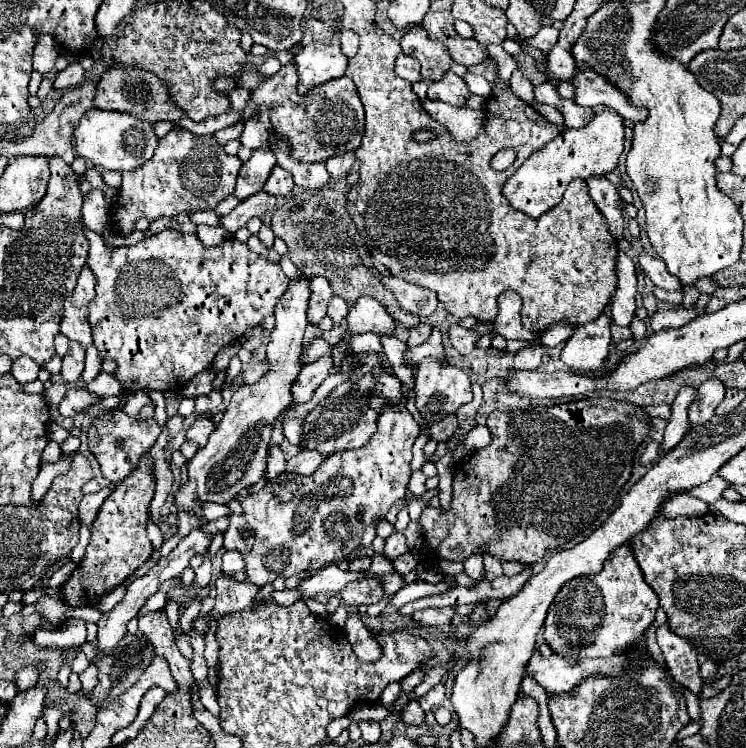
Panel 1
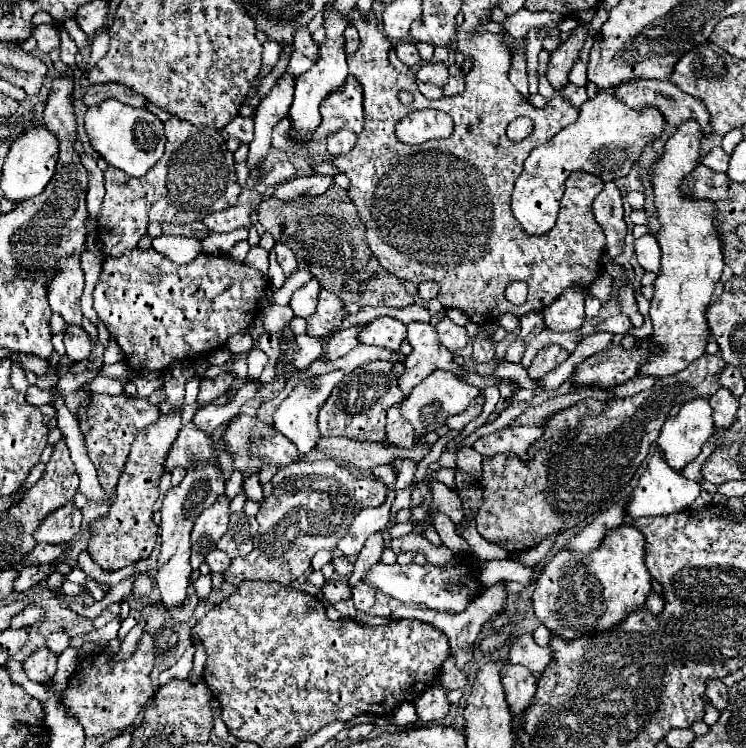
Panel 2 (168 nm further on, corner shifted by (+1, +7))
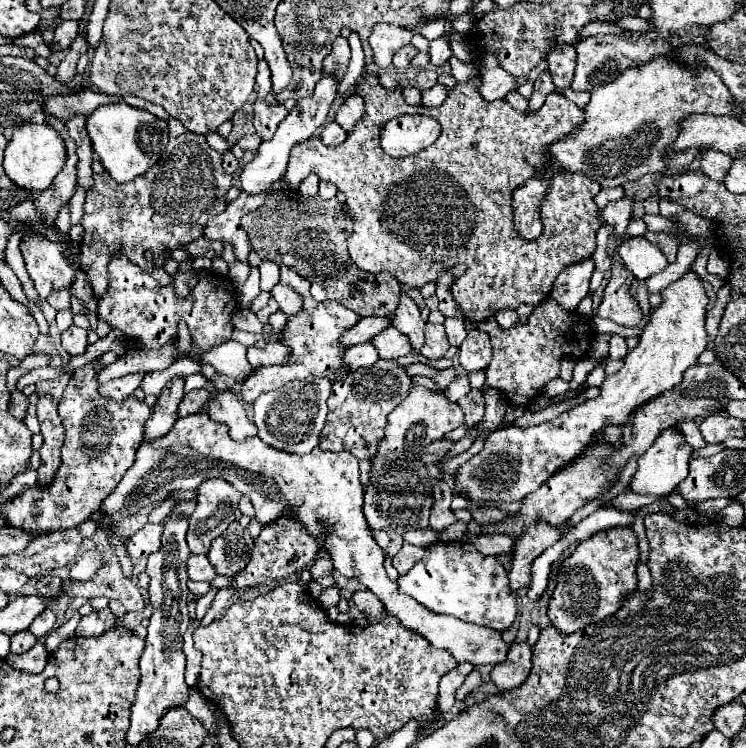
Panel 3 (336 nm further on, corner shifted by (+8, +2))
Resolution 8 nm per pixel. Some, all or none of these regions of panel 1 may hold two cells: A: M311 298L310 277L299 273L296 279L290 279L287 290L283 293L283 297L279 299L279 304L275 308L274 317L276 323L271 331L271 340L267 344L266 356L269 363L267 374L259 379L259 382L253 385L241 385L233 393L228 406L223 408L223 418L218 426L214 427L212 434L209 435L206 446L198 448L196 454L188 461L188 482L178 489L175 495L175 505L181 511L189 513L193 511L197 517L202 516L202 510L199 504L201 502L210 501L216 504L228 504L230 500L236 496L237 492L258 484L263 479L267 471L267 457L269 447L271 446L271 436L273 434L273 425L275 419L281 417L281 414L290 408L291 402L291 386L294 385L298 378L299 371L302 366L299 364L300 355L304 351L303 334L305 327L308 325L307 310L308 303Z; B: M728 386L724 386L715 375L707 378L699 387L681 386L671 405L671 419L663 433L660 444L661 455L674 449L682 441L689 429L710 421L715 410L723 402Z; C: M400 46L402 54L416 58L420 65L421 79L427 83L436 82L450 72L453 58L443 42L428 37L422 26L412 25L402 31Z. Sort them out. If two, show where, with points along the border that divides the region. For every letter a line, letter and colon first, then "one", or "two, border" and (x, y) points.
A: one
B: two, border (697, 387), (695, 398), (687, 410), (690, 428)
C: one

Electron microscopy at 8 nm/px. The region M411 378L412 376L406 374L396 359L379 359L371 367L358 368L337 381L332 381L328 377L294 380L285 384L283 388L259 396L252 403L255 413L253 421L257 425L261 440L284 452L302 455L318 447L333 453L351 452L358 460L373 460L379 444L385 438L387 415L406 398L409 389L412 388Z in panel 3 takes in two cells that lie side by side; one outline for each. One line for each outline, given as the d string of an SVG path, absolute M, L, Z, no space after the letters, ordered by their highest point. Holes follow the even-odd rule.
M379 359L369 368L358 368L334 381L326 403L328 413L319 435L318 448L333 453L351 452L358 460L373 460L385 438L387 415L406 398L412 388L411 378L396 359Z
M328 377L298 379L285 384L283 388L259 396L252 404L255 413L253 421L261 440L278 450L301 455L318 447L319 435L323 431L328 413L326 403L333 383Z

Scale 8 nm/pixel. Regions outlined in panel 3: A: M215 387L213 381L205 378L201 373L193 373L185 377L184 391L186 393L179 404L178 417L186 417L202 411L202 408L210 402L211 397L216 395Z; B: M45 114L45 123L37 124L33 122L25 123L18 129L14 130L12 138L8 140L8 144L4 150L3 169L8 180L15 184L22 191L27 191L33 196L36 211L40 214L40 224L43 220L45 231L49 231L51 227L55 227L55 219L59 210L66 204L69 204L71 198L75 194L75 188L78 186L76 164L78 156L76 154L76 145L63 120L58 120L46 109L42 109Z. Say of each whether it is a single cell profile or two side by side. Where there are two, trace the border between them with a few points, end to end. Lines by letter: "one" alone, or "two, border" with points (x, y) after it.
A: two, border (186, 393), (191, 389), (203, 387), (212, 396)
B: two, border (45, 123), (62, 140), (65, 148), (65, 160), (52, 182), (33, 196)

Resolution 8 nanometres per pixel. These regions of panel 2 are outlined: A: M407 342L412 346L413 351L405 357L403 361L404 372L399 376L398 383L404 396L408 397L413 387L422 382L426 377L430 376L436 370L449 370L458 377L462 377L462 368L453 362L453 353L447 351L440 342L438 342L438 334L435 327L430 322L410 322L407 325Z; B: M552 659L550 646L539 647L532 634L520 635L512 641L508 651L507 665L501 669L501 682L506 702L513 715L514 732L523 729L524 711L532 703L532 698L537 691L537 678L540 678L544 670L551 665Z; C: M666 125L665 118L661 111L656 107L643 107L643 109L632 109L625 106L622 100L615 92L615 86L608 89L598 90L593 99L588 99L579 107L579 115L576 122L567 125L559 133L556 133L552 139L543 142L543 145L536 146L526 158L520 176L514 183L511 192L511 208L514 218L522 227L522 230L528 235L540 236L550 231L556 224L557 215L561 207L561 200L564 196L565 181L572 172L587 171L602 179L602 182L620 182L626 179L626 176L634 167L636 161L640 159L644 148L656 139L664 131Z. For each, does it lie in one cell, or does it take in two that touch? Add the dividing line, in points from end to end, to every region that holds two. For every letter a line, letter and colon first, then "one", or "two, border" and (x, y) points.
A: one
B: two, border (507, 662), (522, 664), (536, 678)
C: one

